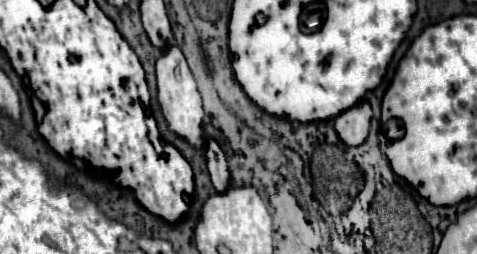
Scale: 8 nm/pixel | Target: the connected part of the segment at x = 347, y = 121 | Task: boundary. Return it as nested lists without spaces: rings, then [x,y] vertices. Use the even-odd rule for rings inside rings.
[[[360,102],[350,110],[342,112],[334,124],[340,140],[352,148],[364,144],[370,128],[370,118],[372,118],[372,108],[368,102]]]

